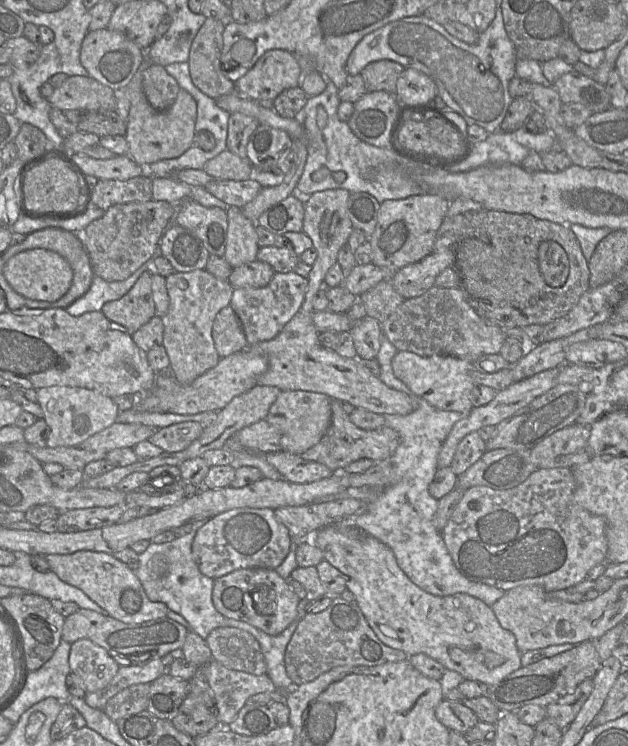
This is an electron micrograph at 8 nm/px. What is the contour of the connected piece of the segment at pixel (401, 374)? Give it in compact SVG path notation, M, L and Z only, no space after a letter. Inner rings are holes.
M398 351L392 360L395 376L413 394L431 406L444 411L456 411L468 415L473 408L471 393L475 383L471 377L473 364L454 356L422 357L409 351Z

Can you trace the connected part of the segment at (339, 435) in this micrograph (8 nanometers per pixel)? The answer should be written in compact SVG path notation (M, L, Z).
M332 400L330 407L331 422L325 435L316 445L300 455L303 459L324 464L333 472L344 472L344 469L356 460L368 458L381 462L394 454L401 441L396 430L387 425L375 430L360 429L352 423L339 401Z

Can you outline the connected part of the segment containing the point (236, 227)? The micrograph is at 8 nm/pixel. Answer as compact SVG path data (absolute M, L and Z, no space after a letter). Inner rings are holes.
M227 206L227 237L224 258L232 268L253 262L257 260L258 244L255 224L244 216L241 208L236 206Z

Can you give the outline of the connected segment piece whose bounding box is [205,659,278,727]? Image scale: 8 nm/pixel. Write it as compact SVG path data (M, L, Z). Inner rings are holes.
M214 659L205 667L206 677L214 693L220 726L227 727L233 722L253 695L263 692L273 694L278 690L266 674L256 676L231 670Z

